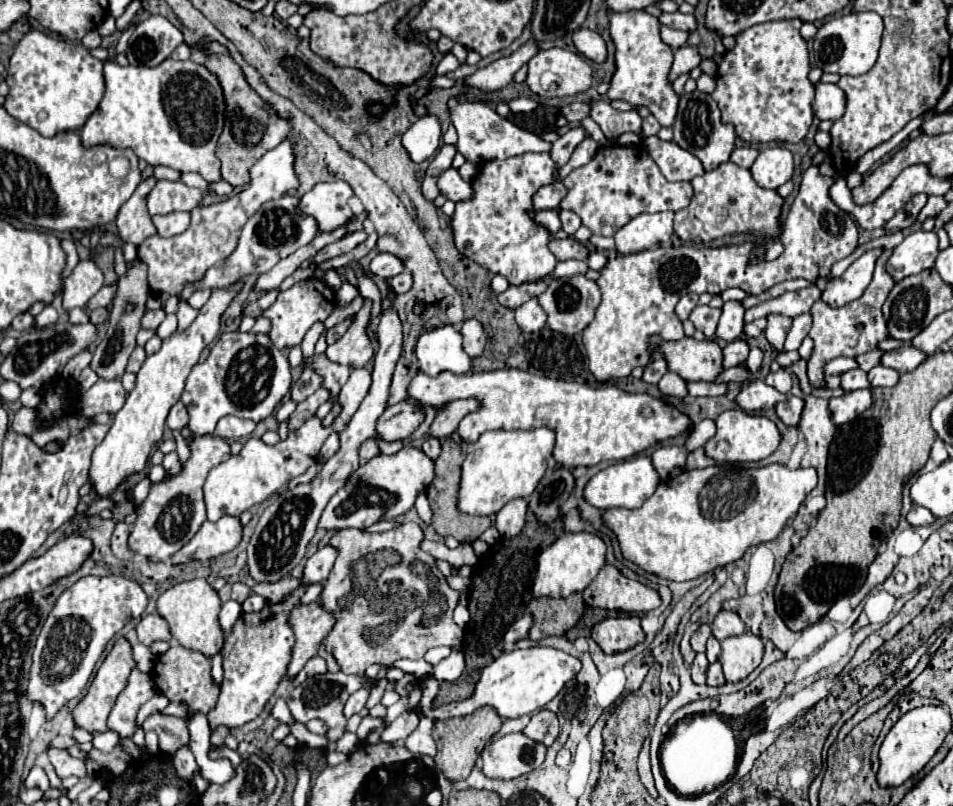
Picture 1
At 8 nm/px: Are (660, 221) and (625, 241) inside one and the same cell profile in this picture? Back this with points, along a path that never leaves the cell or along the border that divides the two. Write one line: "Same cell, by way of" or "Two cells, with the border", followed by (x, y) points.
Same cell, by way of (642, 233)

